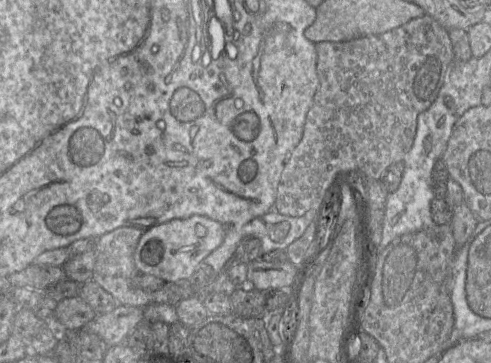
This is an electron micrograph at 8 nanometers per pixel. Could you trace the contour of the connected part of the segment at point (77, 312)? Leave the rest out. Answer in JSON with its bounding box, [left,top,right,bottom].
[54,297,97,330]

